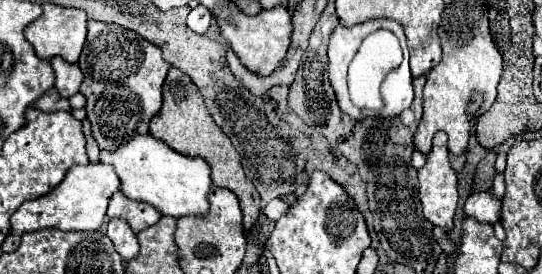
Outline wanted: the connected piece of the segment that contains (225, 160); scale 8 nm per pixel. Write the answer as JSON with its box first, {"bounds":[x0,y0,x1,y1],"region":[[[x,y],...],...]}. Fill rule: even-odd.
{"bounds":[149,68,261,234],"region":[[[169,68],[169,72],[167,72],[165,84],[163,84],[163,108],[151,120],[149,132],[157,140],[163,140],[169,148],[177,150],[179,154],[205,158],[205,162],[211,166],[213,186],[227,188],[227,190],[235,192],[235,196],[239,198],[239,204],[243,210],[243,230],[245,230],[245,234],[249,234],[251,226],[259,218],[259,202],[261,202],[259,192],[255,190],[253,182],[245,176],[241,158],[239,158],[237,150],[233,148],[231,140],[227,138],[227,134],[223,134],[223,130],[211,118],[199,88],[195,88],[191,78],[187,74],[183,74],[179,68]]]}

